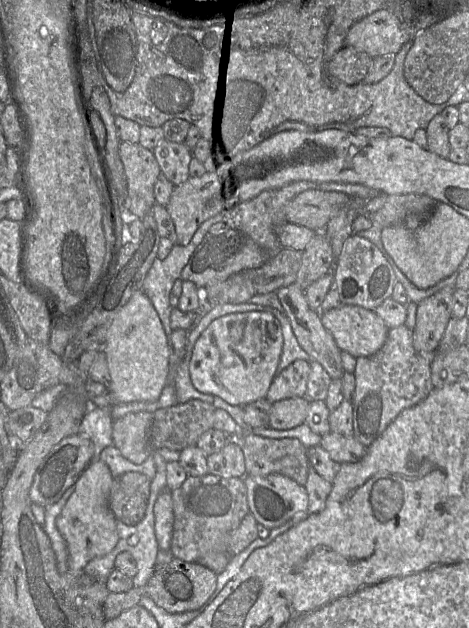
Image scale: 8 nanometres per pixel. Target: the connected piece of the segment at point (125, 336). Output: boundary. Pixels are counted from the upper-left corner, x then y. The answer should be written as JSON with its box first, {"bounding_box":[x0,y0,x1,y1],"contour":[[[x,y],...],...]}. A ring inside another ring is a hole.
{"bounding_box":[104,290,170,403],"contour":[[[143,290],[133,293],[107,331],[104,343],[116,403],[156,401],[168,384],[170,350],[159,315]]]}

